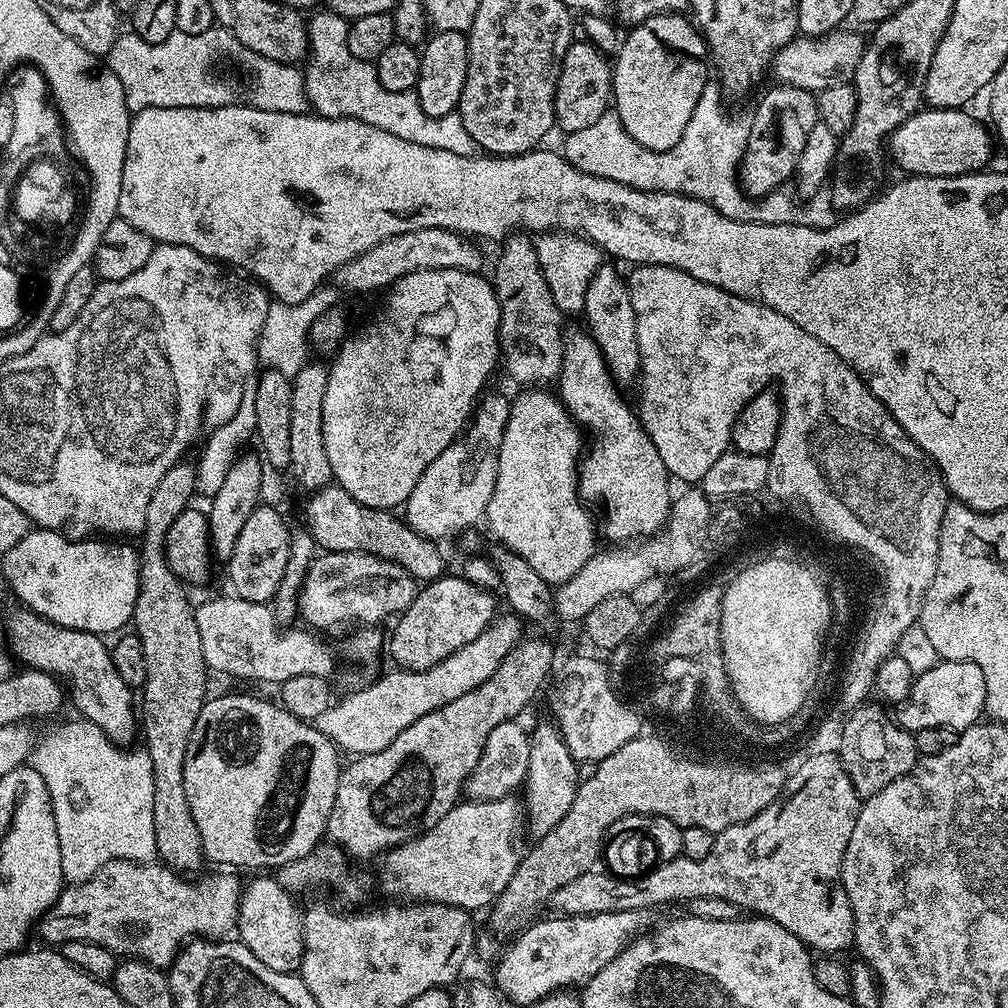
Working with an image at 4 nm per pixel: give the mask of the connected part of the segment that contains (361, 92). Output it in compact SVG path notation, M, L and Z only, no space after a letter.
M320 11L308 20L308 55L304 68L306 94L315 115L335 120L354 118L378 126L378 130L390 130L390 134L398 134L398 138L406 138L406 142L418 142L418 146L450 150L450 154L463 156L477 155L474 138L466 134L466 126L462 126L459 114L430 118L426 110L422 110L415 91L388 92L386 86L378 82L375 63L350 54L349 21L333 12Z

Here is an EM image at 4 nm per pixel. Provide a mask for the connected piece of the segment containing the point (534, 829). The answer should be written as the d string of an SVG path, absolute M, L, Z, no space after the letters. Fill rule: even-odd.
M545 718L540 725L530 732L530 764L528 773L522 785L522 812L526 817L526 832L532 835L532 838L539 838L550 834L550 830L554 830L554 826L558 826L558 822L562 822L562 818L566 818L566 810L570 810L570 805L574 803L576 792L580 788L582 772L579 772L578 762L570 754L570 750L564 742L564 736L556 727L551 719Z

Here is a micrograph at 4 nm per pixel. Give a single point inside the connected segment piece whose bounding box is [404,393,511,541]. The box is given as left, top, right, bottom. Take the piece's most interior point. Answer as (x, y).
(451, 495)

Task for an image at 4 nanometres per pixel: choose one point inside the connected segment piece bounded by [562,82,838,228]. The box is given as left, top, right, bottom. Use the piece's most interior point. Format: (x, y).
(705, 163)

